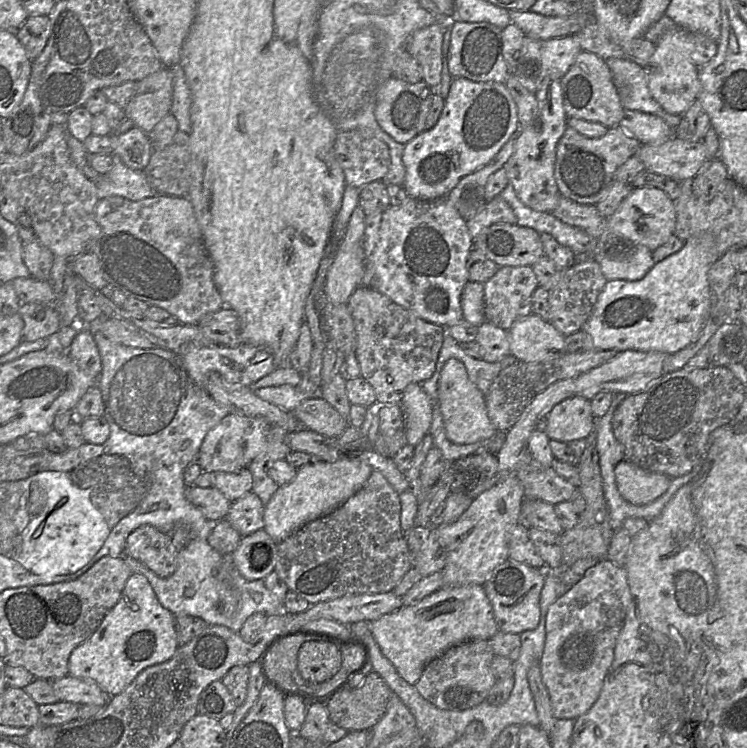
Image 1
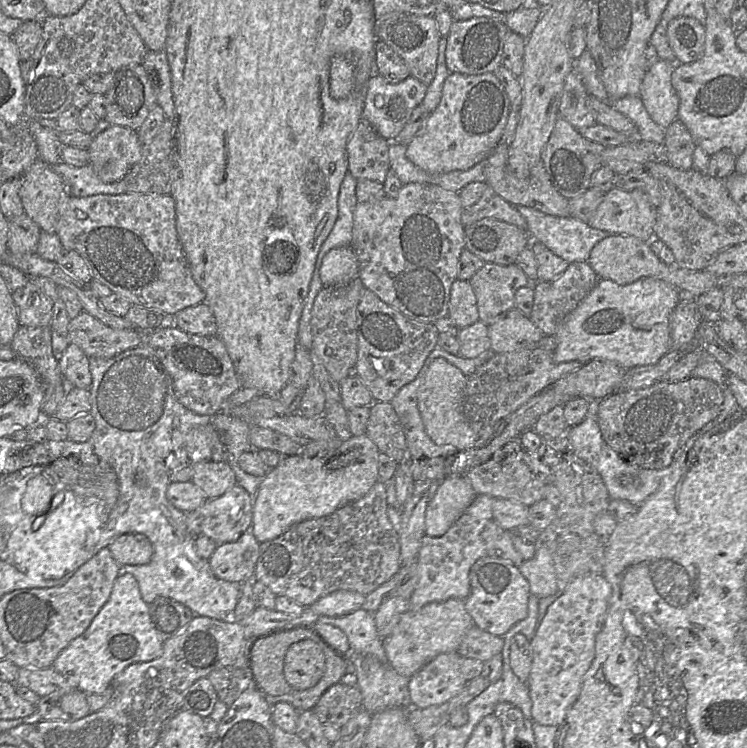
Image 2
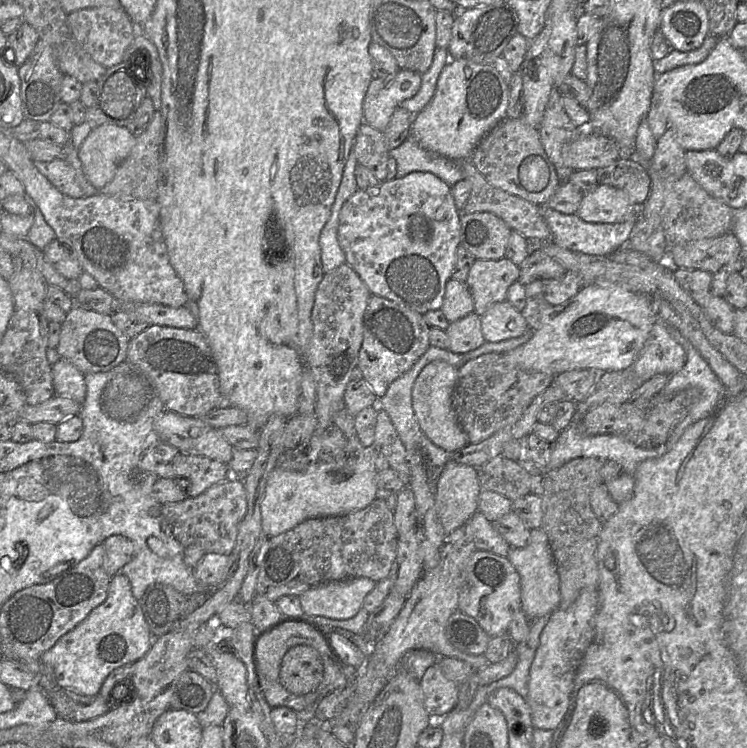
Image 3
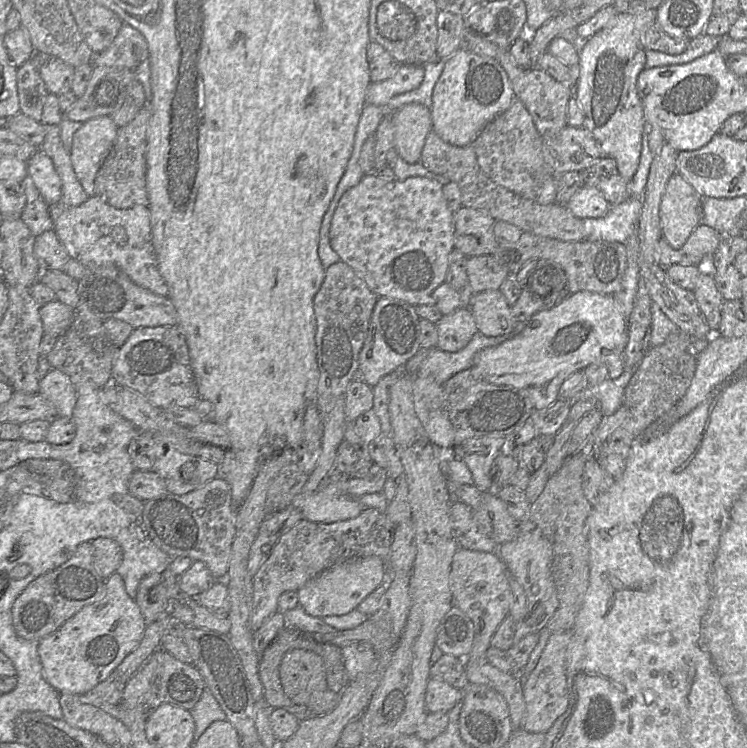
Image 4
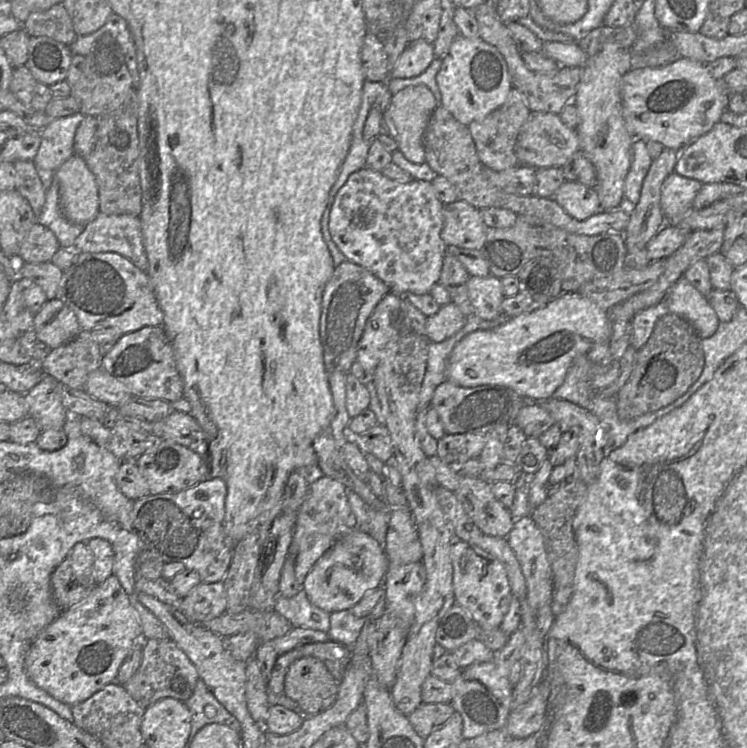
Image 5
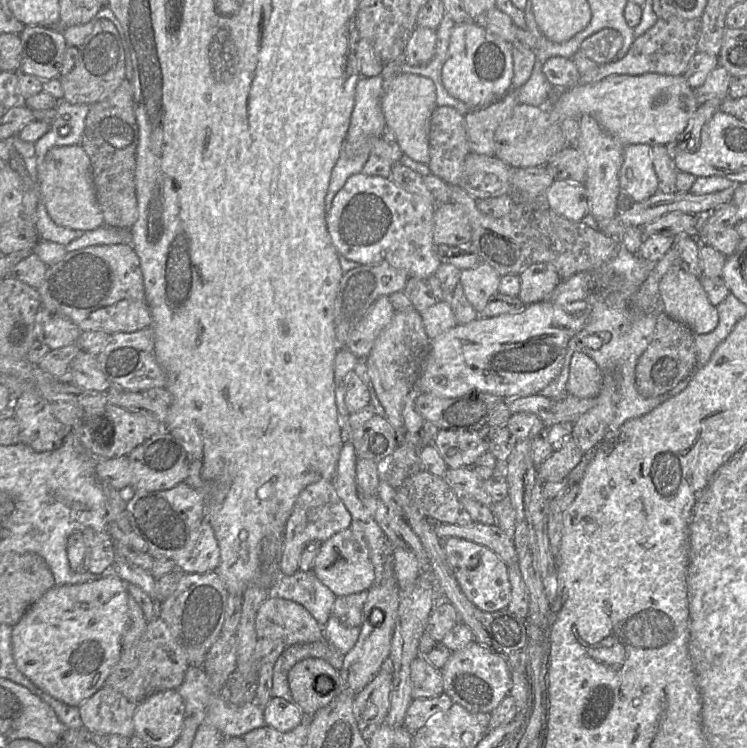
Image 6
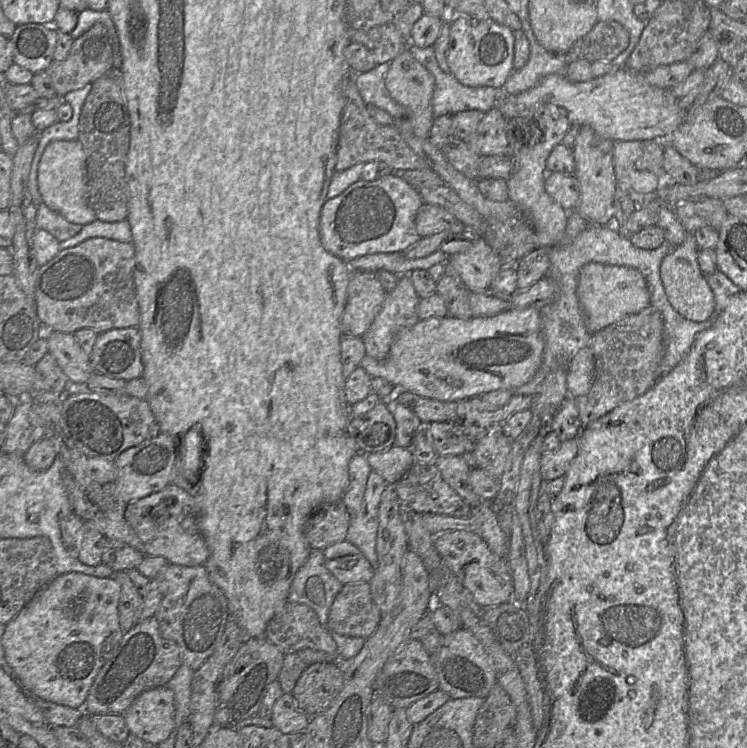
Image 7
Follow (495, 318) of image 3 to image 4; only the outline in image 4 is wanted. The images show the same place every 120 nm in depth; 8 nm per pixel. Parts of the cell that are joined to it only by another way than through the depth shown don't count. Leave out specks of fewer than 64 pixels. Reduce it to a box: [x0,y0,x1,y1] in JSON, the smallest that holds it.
[469,289,516,337]

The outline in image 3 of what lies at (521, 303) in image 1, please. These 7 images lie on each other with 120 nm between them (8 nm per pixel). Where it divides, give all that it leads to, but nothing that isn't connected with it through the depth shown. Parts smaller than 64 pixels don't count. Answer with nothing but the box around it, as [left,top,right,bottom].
[466,257,519,315]

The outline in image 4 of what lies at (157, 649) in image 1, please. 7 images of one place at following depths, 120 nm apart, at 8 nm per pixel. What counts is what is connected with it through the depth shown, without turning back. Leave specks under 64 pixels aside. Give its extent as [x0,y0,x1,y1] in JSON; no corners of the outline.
[39,572,146,694]

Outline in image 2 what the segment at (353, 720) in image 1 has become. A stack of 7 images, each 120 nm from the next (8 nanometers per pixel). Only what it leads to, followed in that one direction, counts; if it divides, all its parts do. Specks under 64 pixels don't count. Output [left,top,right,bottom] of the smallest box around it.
[313,682,363,730]

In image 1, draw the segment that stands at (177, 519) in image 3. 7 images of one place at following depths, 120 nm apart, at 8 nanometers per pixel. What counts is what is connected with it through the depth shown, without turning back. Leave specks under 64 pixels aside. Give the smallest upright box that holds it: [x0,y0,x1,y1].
[224,491,264,536]

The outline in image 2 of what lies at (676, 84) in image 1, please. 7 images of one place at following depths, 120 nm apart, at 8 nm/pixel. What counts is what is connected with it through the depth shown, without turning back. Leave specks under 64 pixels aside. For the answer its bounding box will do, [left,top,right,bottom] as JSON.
[639,59,679,129]

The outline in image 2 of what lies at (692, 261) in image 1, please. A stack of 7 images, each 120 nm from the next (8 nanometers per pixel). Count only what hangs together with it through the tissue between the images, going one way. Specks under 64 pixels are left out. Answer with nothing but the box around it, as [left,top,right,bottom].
[553,278,681,370]

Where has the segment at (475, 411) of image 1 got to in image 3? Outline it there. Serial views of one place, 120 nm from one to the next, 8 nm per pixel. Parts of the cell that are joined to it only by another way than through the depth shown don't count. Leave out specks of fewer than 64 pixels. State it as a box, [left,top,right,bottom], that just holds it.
[412,361,469,453]

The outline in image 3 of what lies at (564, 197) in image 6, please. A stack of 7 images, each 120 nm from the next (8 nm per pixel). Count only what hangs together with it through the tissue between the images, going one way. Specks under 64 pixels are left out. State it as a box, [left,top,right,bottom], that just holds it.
[577,184,638,223]

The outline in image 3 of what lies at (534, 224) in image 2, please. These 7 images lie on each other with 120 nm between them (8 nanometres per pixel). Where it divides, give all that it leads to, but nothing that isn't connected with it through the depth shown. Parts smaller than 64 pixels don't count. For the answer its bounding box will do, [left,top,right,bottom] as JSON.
[541,206,635,255]

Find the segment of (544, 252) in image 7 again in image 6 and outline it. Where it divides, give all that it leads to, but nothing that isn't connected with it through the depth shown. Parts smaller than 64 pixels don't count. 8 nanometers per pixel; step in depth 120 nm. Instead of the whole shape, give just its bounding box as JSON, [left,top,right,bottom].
[518,262,561,304]

